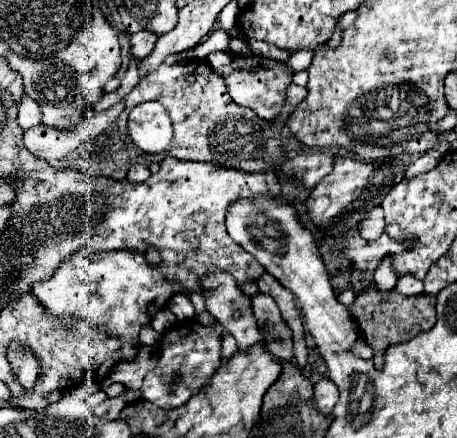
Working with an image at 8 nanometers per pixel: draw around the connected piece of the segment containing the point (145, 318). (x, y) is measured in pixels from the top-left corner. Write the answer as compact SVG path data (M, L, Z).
M89 247L69 255L47 281L35 283L31 291L57 317L89 319L105 327L121 341L123 359L131 359L137 353L139 329L149 325L173 295L171 283L167 283L161 271L147 265L141 251L93 251Z

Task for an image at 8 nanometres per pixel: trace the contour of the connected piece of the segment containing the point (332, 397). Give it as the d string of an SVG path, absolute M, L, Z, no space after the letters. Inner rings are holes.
M321 379L315 385L315 405L321 413L331 413L337 399L339 399L339 391L331 379Z

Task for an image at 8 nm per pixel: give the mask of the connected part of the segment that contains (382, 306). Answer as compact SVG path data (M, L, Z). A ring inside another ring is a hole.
M371 285L365 293L361 293L353 307L349 309L349 313L357 319L359 329L365 335L365 341L375 349L375 367L383 369L383 355L387 351L387 347L391 345L399 345L405 343L413 337L417 337L419 333L429 331L435 325L435 297L433 295L415 295L415 297L401 297L395 291L387 291L381 293L375 289L375 285ZM389 295L387 301L383 301L381 297Z

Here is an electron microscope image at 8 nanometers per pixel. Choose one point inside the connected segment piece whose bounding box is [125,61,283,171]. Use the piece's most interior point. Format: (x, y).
(208, 125)

